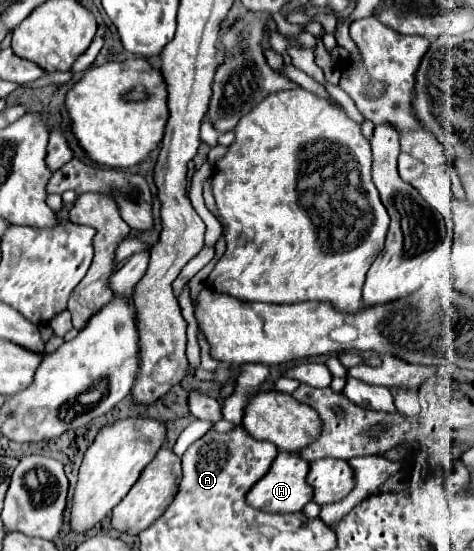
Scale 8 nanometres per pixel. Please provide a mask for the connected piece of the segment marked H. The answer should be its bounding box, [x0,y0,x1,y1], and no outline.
[248,452,314,514]

